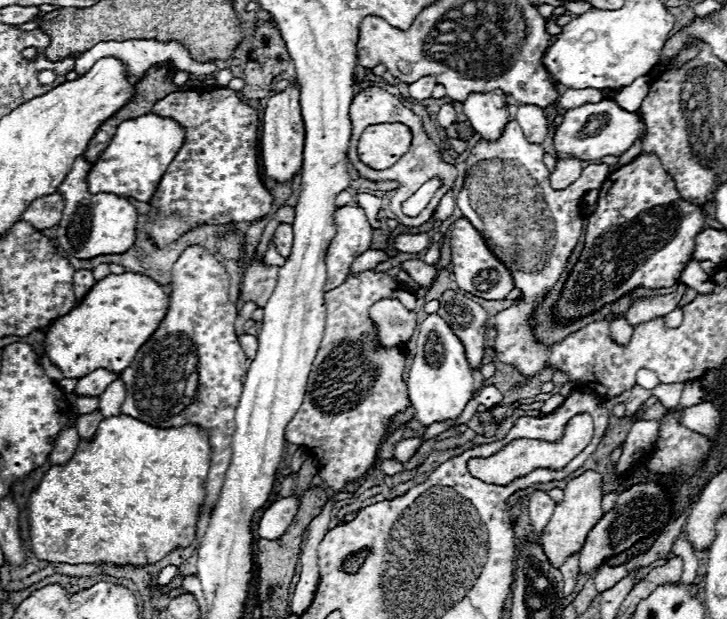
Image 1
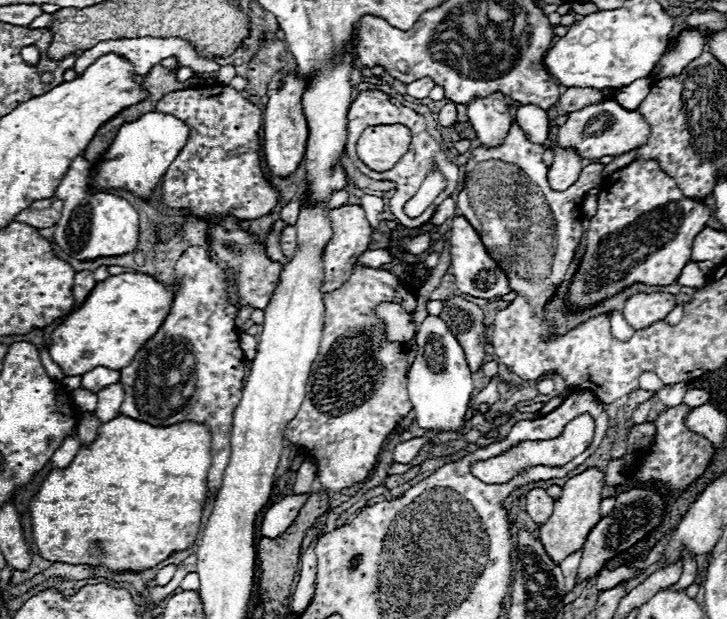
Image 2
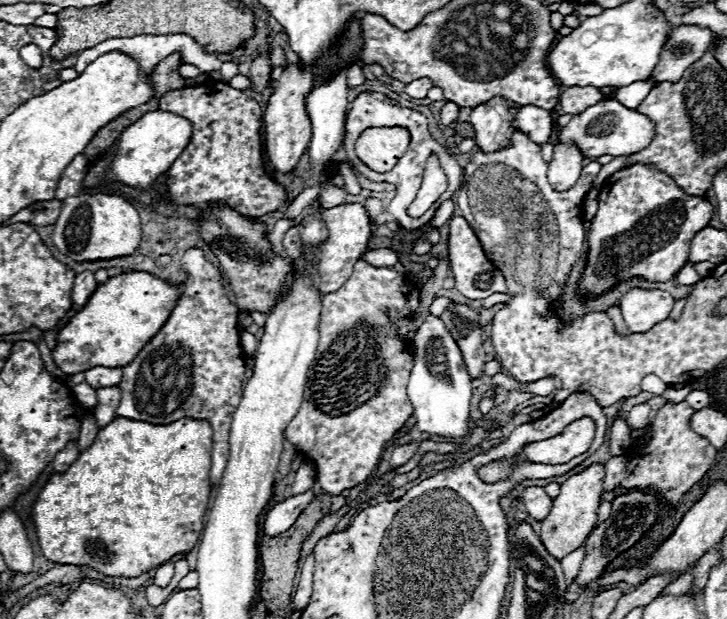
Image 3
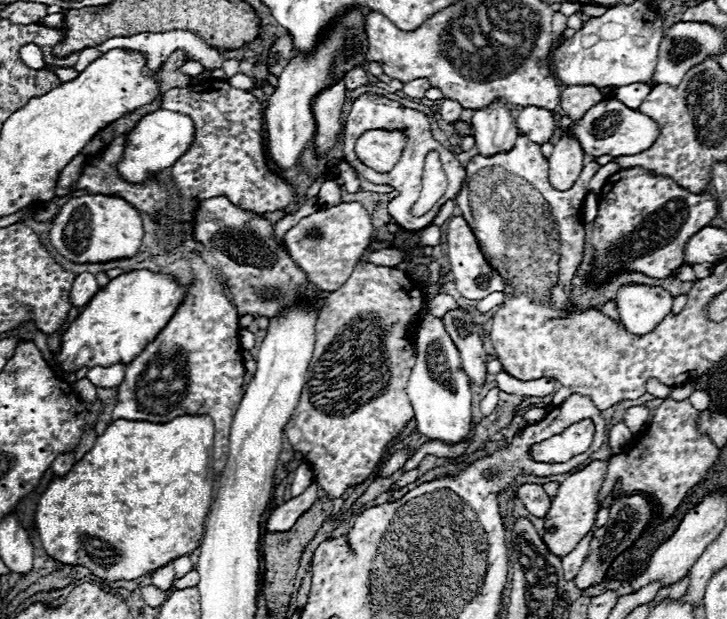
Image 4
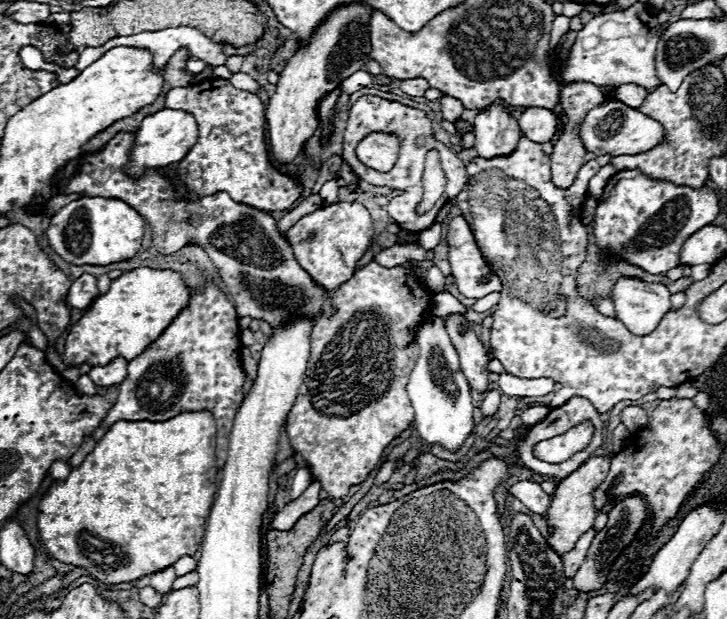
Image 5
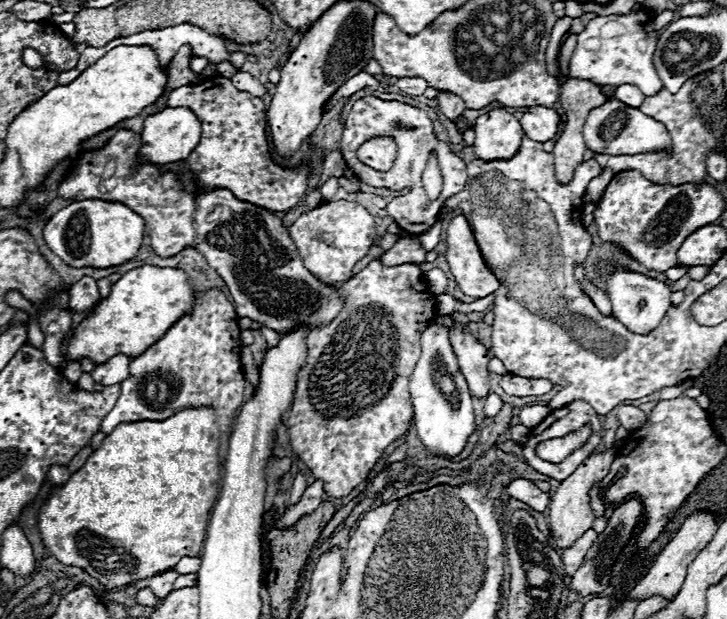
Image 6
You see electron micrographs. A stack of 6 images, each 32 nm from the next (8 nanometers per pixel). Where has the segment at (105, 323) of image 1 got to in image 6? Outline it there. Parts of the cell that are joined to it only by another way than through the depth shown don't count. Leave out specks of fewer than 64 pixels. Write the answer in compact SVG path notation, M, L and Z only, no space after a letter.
M148 264L134 268L112 286L110 296L102 298L88 318L76 328L68 342L66 358L90 358L96 364L104 364L104 360L120 352L136 358L154 342L158 342L184 314L190 314L194 310L194 300L196 290L184 270Z

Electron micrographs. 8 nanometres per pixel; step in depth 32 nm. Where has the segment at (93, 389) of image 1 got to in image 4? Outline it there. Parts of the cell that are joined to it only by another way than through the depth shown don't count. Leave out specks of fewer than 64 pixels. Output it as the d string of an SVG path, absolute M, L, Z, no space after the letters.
M118 362L118 364L112 364L112 366L94 366L88 370L86 378L98 386L98 388L112 388L112 386L118 386L122 380L124 380L124 374L126 374L126 364Z

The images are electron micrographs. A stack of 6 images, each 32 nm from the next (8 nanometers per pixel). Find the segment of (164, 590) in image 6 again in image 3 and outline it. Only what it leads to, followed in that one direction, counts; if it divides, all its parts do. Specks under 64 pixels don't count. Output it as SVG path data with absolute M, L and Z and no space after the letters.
M168 562L168 564L164 564L164 566L160 566L160 568L156 570L156 574L154 574L154 578L152 578L152 584L160 586L160 588L166 588L166 586L170 584L172 576L174 576L174 564Z

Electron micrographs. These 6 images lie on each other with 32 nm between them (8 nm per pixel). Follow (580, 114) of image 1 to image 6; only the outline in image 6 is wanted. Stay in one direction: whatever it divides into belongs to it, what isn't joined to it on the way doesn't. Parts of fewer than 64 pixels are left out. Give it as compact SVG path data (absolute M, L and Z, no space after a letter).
M610 98L608 104L602 104L600 108L594 108L588 114L588 120L584 124L584 142L586 142L586 148L590 148L592 152L610 154L610 156L622 156L622 154L634 156L634 154L646 154L646 152L672 148L672 140L664 124L646 116L638 108L626 106L614 98Z

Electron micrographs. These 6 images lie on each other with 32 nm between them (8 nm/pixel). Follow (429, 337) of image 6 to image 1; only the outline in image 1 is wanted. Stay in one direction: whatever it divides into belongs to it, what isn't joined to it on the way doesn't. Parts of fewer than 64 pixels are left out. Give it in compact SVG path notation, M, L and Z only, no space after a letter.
M430 314L418 326L416 356L408 374L408 396L416 410L416 420L422 426L432 426L434 422L444 420L456 420L472 398L472 392L472 368L466 360L464 346L438 314Z

